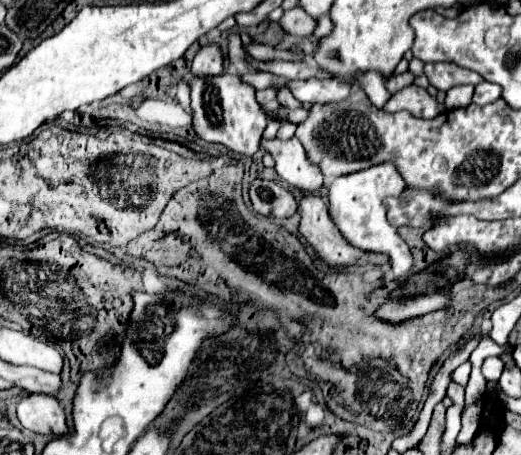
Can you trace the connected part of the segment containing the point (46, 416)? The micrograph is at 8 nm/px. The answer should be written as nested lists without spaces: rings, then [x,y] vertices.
[[[29,393],[17,405],[19,423],[39,435],[59,437],[67,433],[65,411],[53,395]]]

